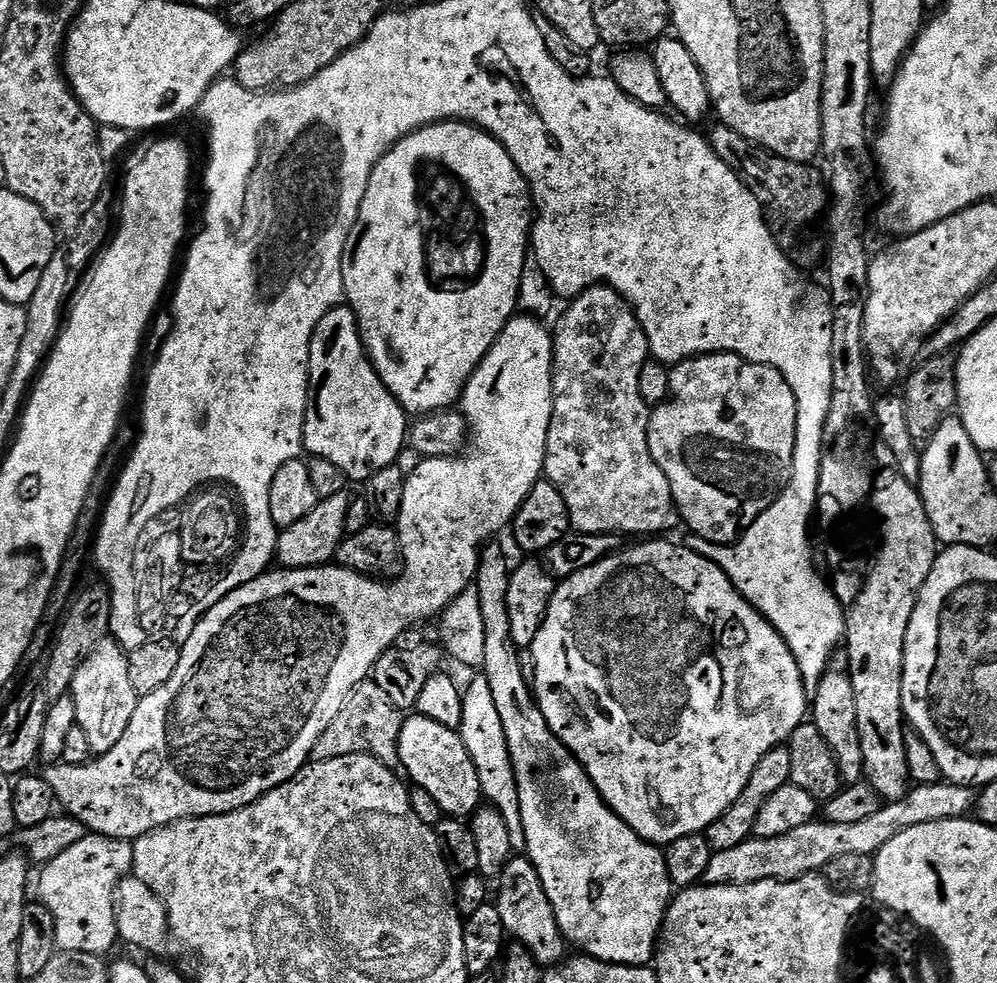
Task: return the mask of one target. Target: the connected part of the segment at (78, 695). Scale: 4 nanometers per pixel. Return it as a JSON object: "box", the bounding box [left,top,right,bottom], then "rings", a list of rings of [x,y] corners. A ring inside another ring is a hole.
{"box":[70,639,138,757],"rings":[[[115,639],[103,640],[84,659],[82,666],[78,666],[70,695],[76,711],[76,724],[86,734],[93,757],[104,756],[114,750],[122,734],[126,734],[126,726],[130,726],[130,718],[134,718],[138,703],[136,691],[130,683],[130,666],[125,649]]]}

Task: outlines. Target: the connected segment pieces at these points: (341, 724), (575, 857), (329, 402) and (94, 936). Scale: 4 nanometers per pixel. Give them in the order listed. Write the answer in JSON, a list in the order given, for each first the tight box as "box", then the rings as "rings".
[{"box":[312,678,401,766],"rings":[[[371,678],[363,680],[349,694],[338,718],[334,718],[334,722],[330,722],[330,726],[326,726],[326,734],[322,734],[322,738],[318,738],[312,751],[312,760],[329,760],[330,758],[342,758],[346,754],[367,752],[378,762],[389,766],[399,765],[398,738],[401,723],[401,709],[395,708],[390,702],[390,698],[386,698],[382,686],[378,686]]]},{"box":[474,542,674,965],"rings":[[[496,542],[485,544],[481,551],[474,587],[481,600],[486,638],[482,673],[488,683],[487,699],[498,709],[498,715],[502,717],[502,730],[506,730],[506,746],[510,750],[518,786],[518,802],[522,810],[526,855],[538,870],[538,878],[546,890],[546,898],[550,898],[560,933],[571,947],[573,944],[580,948],[576,950],[583,955],[592,956],[607,964],[651,965],[660,927],[664,924],[664,913],[674,895],[663,851],[649,840],[643,840],[618,813],[609,808],[584,767],[550,730],[536,702],[525,665],[524,668],[520,665],[521,653],[510,638],[510,614],[506,611],[506,590],[510,590],[510,563],[508,564],[503,550]]]},{"box":[304,306,410,481],"rings":[[[341,306],[330,310],[312,335],[308,355],[308,409],[304,415],[304,452],[309,457],[326,458],[344,472],[349,481],[369,480],[378,470],[397,463],[400,451],[405,451],[410,427],[409,417],[380,380],[376,367],[364,351],[360,328],[351,308]]]},{"box":[38,834,134,957],"rings":[[[89,834],[82,838],[82,842],[74,842],[74,846],[70,846],[70,850],[58,854],[58,858],[54,858],[49,864],[43,865],[39,869],[40,896],[38,896],[38,900],[54,916],[56,947],[59,951],[81,952],[103,957],[104,952],[111,950],[112,944],[108,941],[108,932],[110,936],[110,921],[114,916],[116,888],[121,880],[132,872],[132,863],[134,862],[132,845],[133,841],[130,840]]]}]

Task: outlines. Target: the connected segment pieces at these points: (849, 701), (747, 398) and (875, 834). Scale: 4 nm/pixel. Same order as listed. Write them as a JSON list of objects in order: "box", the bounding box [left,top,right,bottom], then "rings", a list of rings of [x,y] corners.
[{"box":[810,650,864,785],"rings":[[[837,650],[818,686],[810,696],[810,720],[816,723],[816,732],[824,739],[827,751],[834,758],[845,785],[861,783],[864,775],[864,755],[858,734],[858,702],[854,698],[852,675],[848,672],[847,651]]]},{"box":[648,352,798,546],"rings":[[[713,352],[711,356],[694,356],[690,360],[684,360],[681,364],[675,365],[671,373],[670,394],[667,401],[655,405],[648,418],[648,449],[654,462],[662,466],[662,474],[666,474],[666,482],[670,482],[672,497],[680,510],[683,527],[685,529],[688,527],[687,531],[691,535],[701,536],[702,539],[709,540],[712,544],[731,546],[737,543],[747,528],[784,493],[784,487],[792,476],[794,434],[798,422],[798,406],[794,398],[794,390],[790,390],[790,382],[786,382],[786,378],[778,374],[778,370],[765,364],[743,360],[740,356],[735,356],[733,352]]]},{"box":[703,784,977,886],"rings":[[[917,784],[909,787],[908,793],[901,800],[881,803],[878,814],[873,814],[862,822],[842,826],[817,818],[806,826],[798,826],[798,830],[790,830],[790,834],[778,834],[778,838],[753,836],[752,839],[733,846],[731,850],[713,852],[710,866],[706,866],[703,883],[746,886],[750,882],[797,880],[819,873],[842,854],[866,854],[875,857],[882,850],[882,846],[886,846],[890,838],[898,838],[902,830],[926,826],[926,822],[965,819],[975,809],[976,794],[977,789],[966,784]]]}]

